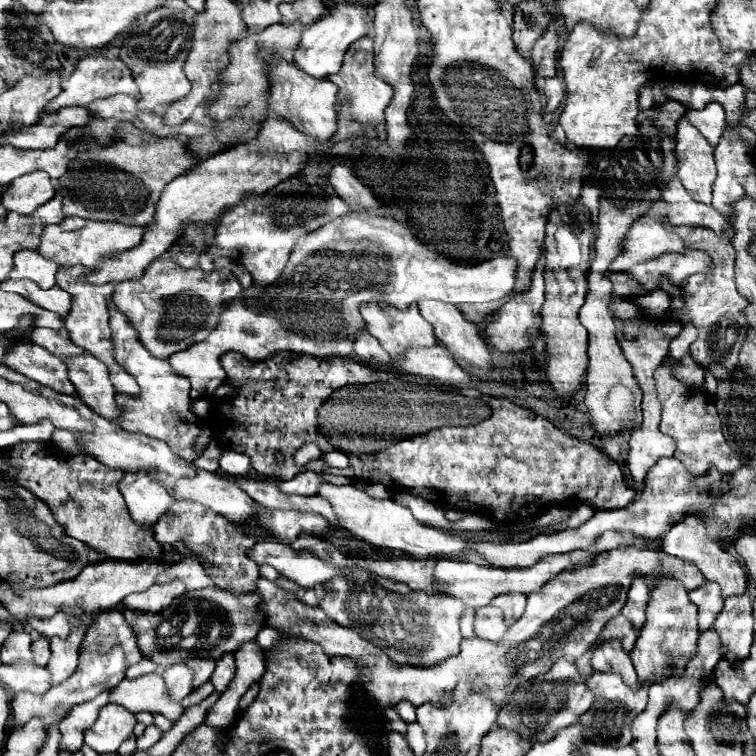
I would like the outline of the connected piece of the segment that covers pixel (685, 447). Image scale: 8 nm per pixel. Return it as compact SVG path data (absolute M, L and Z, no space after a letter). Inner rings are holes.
M686 323L686 325L682 325L680 335L674 337L670 343L668 357L672 357L672 359L668 363L662 361L660 367L656 369L654 379L656 379L656 389L658 389L660 403L662 403L660 431L664 435L670 435L676 441L676 457L686 465L686 469L690 473L702 475L710 467L716 467L722 473L732 473L734 469L738 469L742 465L742 461L738 457L734 457L734 451L722 433L722 423L720 423L718 411L712 403L710 395L704 391L694 391L674 377L676 365L672 365L672 363L682 361L682 357L690 353L692 341L696 341L696 329L690 323Z

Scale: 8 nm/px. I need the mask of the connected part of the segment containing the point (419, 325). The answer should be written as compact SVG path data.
M370 301L360 305L360 315L364 317L368 331L380 341L380 345L392 355L398 357L406 347L430 347L436 345L436 337L432 331L432 325L418 313L418 307L406 307L406 309L396 309L390 305L384 305L384 301Z

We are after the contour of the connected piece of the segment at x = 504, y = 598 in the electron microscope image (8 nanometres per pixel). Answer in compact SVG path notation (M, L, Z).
M504 593L504 595L496 595L490 605L496 605L504 611L504 617L508 621L518 619L524 613L524 605L526 605L526 597L520 593Z

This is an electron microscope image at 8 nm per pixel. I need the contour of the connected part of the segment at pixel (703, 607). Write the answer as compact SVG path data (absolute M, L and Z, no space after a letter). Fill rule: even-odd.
M706 583L690 593L690 601L698 607L698 625L700 631L712 627L718 611L724 607L724 599L720 595L720 587L716 583Z

